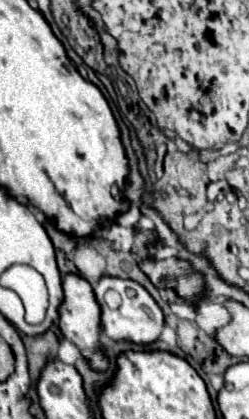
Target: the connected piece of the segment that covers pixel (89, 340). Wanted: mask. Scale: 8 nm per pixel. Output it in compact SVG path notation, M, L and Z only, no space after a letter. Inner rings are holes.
M65 274L63 276L63 302L59 306L59 328L67 340L71 340L81 354L91 362L95 370L105 370L109 366L107 358L101 352L99 344L99 330L101 330L101 308L95 300L93 288L85 278L77 274Z

